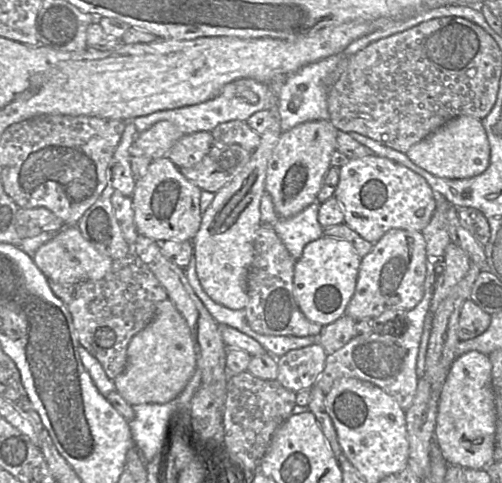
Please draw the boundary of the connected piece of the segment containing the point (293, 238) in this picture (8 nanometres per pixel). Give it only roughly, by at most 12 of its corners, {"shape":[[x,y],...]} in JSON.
{"shape":[[271,196],[260,200],[261,222],[273,226],[297,261],[323,235],[319,203],[279,217]]}

